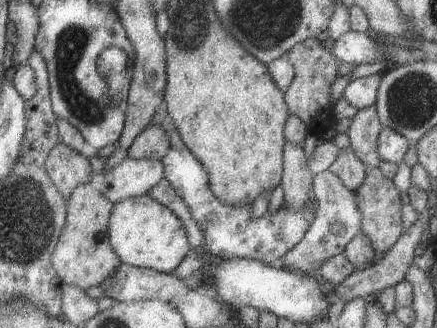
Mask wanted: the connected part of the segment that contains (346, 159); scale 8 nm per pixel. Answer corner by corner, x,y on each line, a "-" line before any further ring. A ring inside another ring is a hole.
338,148
334,161
328,166
346,189
353,192
364,179
365,165
354,155
354,151
347,148

